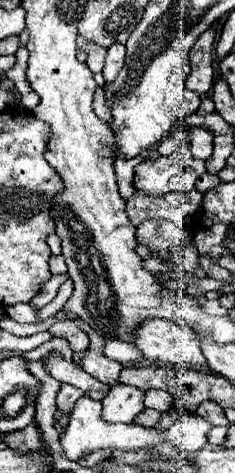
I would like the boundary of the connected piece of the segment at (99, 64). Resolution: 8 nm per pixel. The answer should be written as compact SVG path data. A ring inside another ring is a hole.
M77 36L77 48L87 54L85 64L89 66L91 72L101 72L103 70L103 60L105 60L105 52L107 52L105 48L101 48L101 46L85 40L83 36Z

